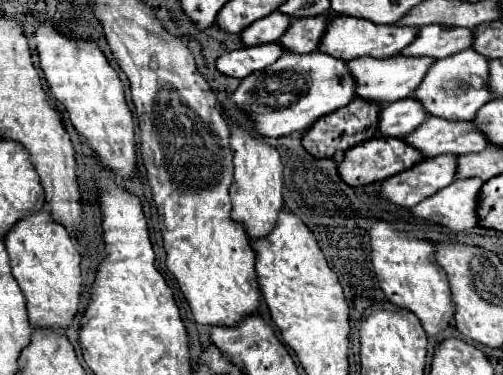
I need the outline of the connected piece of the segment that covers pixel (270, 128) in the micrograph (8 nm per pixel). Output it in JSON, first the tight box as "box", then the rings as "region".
{"box":[230,50,356,138],"region":[[[318,50],[310,54],[284,52],[284,56],[280,56],[280,60],[276,60],[272,66],[260,72],[252,72],[244,80],[240,80],[238,88],[230,96],[230,102],[252,120],[254,132],[258,132],[264,138],[280,138],[280,136],[290,136],[292,132],[308,130],[318,118],[346,106],[348,102],[356,98],[354,90],[356,90],[356,82],[348,74],[344,60],[332,58],[330,54],[324,54]]]}

